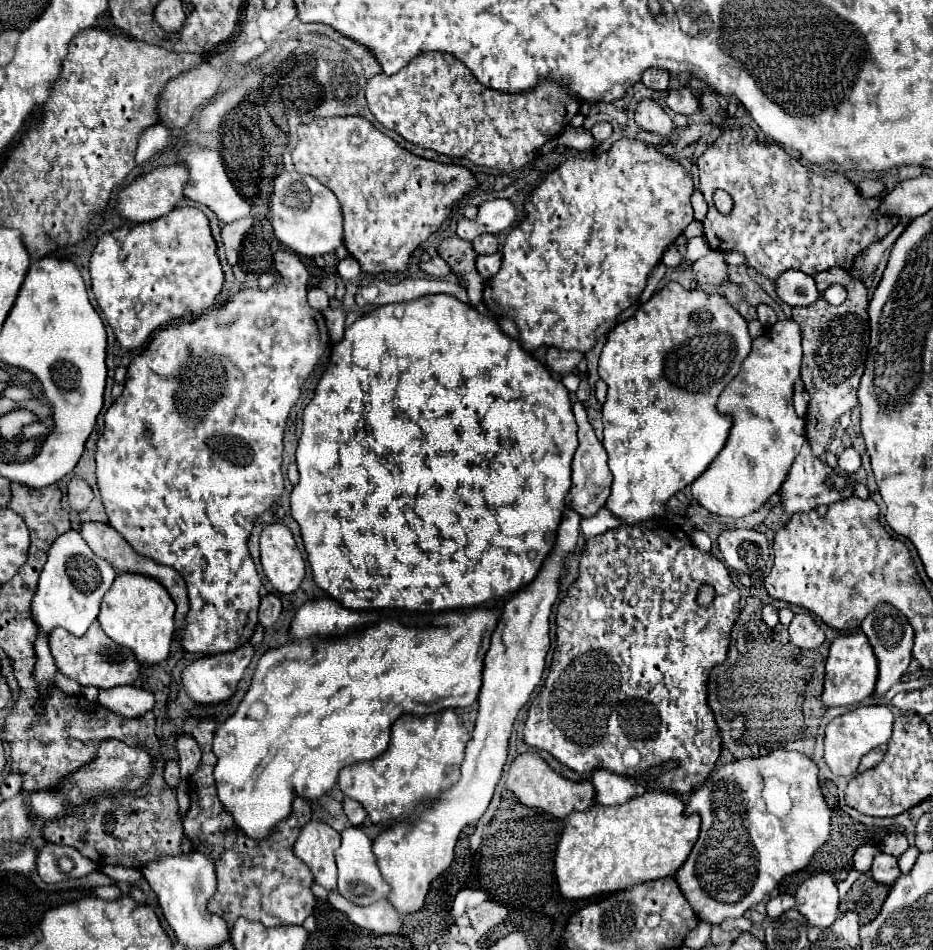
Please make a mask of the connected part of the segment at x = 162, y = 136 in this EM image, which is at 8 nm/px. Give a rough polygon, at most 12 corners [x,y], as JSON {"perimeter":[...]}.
{"perimeter":[[163,124],[139,136],[137,164],[149,162],[155,152],[165,152],[173,134]]}

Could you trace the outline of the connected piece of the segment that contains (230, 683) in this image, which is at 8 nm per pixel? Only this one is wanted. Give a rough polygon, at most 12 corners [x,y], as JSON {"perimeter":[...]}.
{"perimeter":[[253,646],[205,656],[183,672],[195,702],[225,702],[237,692]]}

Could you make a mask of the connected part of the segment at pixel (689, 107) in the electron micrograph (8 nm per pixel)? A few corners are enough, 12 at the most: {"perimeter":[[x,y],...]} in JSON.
{"perimeter":[[689,88],[669,90],[667,106],[677,114],[693,114],[699,108]]}

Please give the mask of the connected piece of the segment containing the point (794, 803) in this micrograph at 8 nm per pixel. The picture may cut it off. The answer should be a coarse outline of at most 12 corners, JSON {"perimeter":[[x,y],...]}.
{"perimeter":[[809,756],[721,766],[675,880],[699,920],[739,918],[831,832]]}

